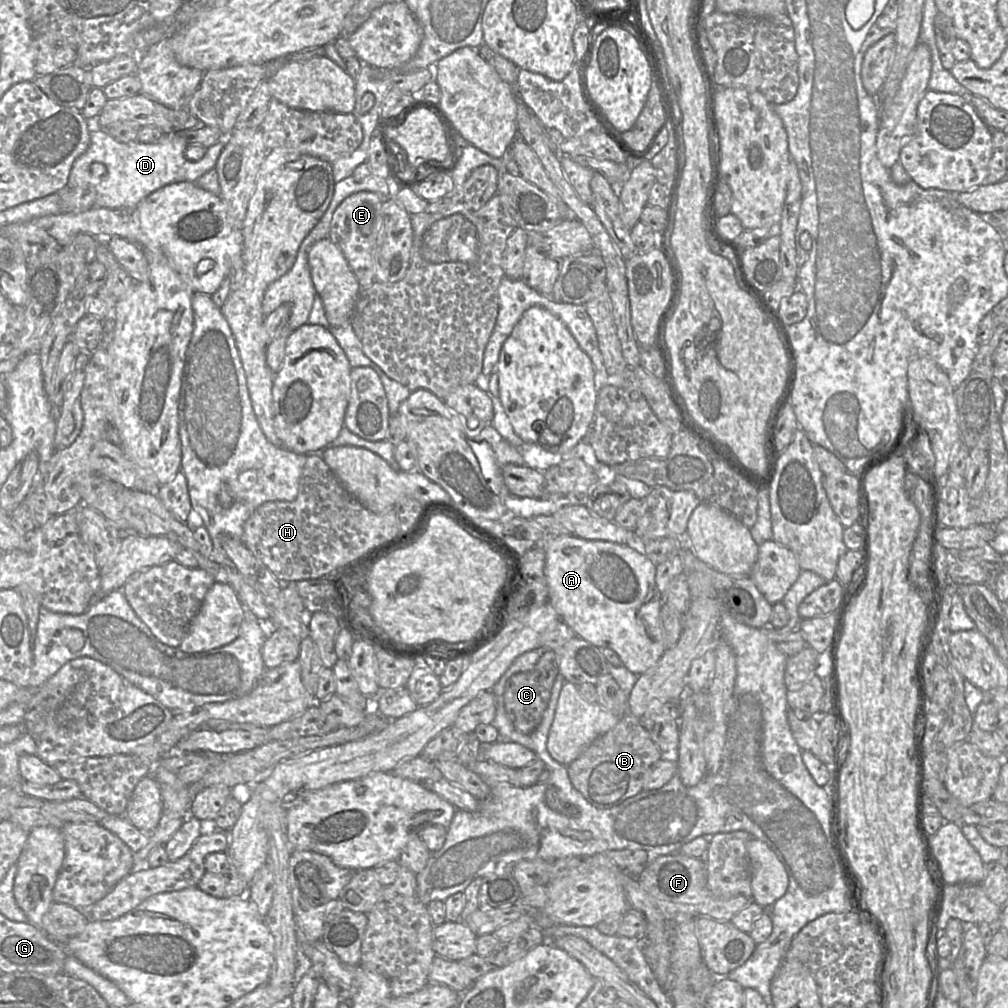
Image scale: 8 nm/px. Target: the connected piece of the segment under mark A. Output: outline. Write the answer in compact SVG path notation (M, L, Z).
M571 534L547 537L541 542L545 551L544 576L549 603L574 634L599 648L610 648L630 672L641 675L654 666L665 652L660 609L662 595L656 583L656 566L643 552L627 544L586 540Z

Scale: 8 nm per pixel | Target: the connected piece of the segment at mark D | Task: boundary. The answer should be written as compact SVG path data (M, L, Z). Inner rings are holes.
M100 128L90 133L89 146L73 163L66 186L80 187L95 194L95 208L133 210L155 190L177 182L196 182L199 177L214 169L225 143L224 136L209 146L200 160L190 161L185 157L185 150L189 144L177 132L164 134L153 143L138 140L123 143Z

